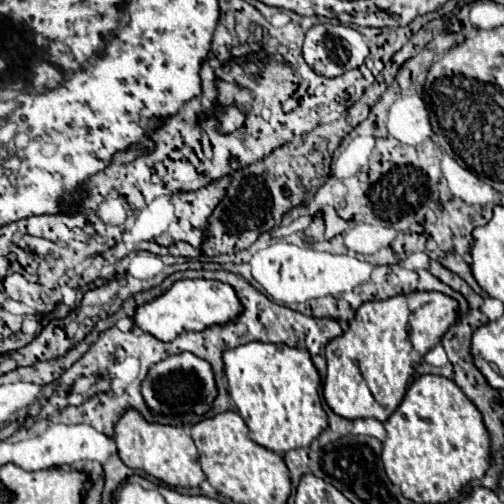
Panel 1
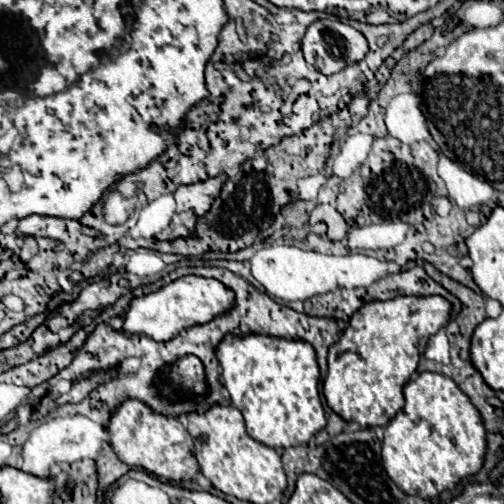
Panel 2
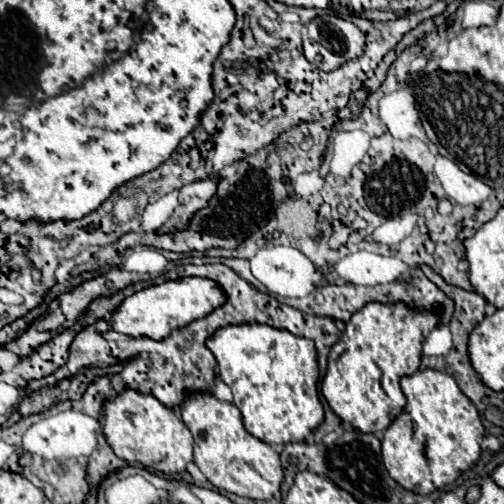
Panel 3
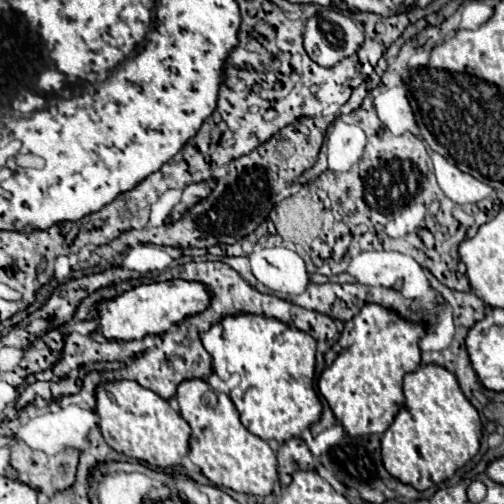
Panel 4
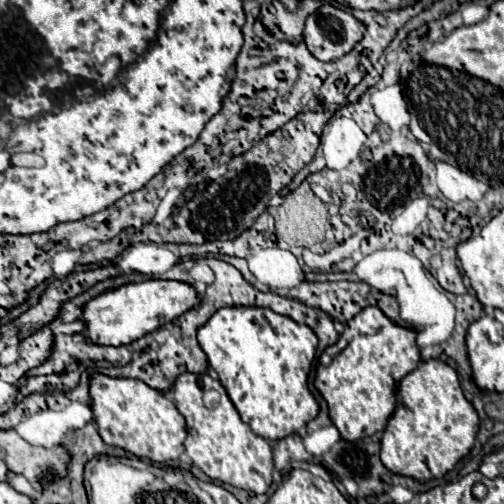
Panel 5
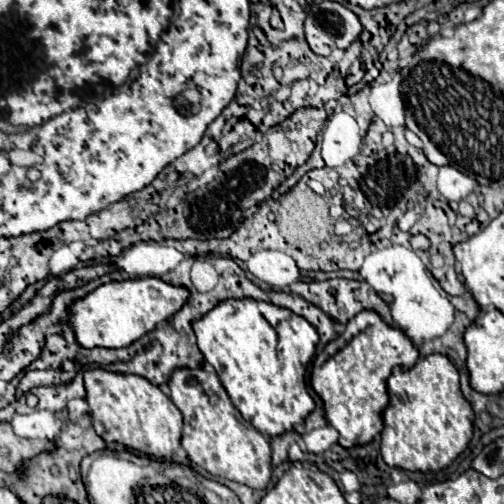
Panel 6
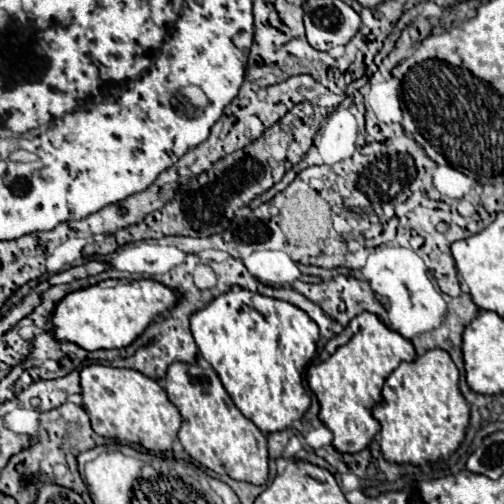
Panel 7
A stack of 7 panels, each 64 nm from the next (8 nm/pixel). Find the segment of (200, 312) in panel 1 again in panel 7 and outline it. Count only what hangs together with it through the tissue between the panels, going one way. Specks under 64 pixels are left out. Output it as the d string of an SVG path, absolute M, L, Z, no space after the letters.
M104 280L86 290L72 292L58 302L52 314L54 336L58 340L74 342L84 350L124 348L132 344L156 316L162 316L172 308L172 304L176 304L176 292L164 288L158 280Z

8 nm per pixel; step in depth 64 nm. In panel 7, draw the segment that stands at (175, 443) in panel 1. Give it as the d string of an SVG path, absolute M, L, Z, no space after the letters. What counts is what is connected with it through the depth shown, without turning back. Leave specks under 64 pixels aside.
M92 364L80 372L80 384L84 408L96 434L142 446L148 452L172 450L182 418L178 408L168 400L166 392L156 380L136 370Z

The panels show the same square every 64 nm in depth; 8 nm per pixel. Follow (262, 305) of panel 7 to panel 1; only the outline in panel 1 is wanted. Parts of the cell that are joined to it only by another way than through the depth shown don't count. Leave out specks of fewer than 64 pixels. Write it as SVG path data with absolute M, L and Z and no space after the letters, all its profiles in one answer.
M248 342L224 352L224 370L230 396L250 430L252 442L284 454L284 450L310 446L326 430L328 416L322 410L318 394L320 376L306 350Z

